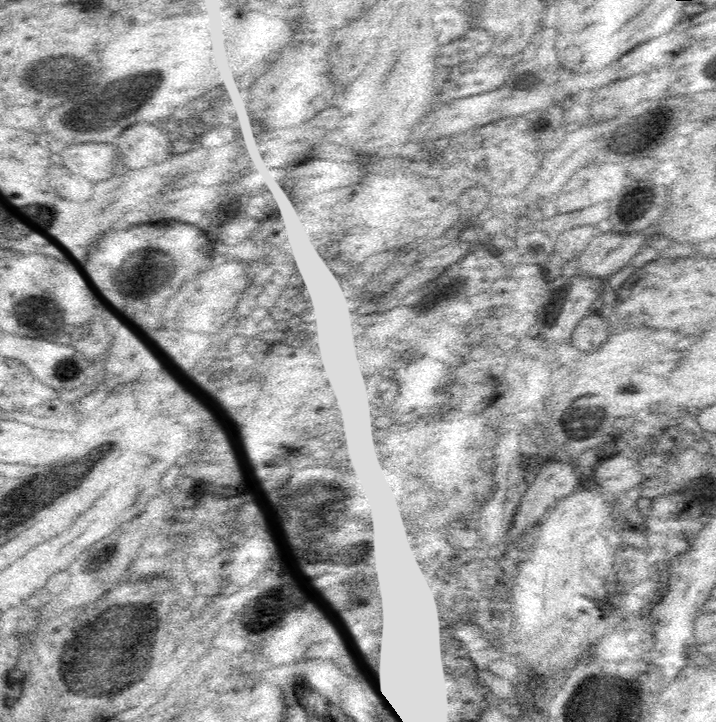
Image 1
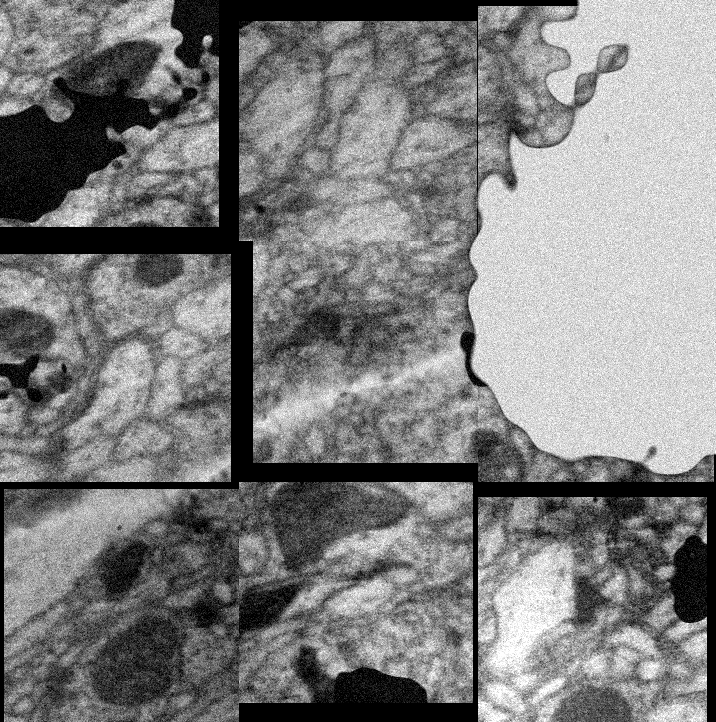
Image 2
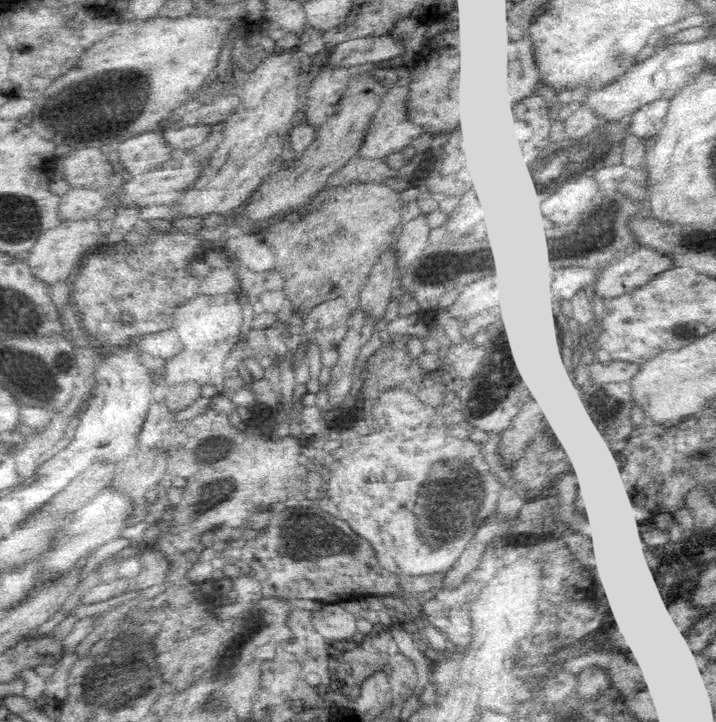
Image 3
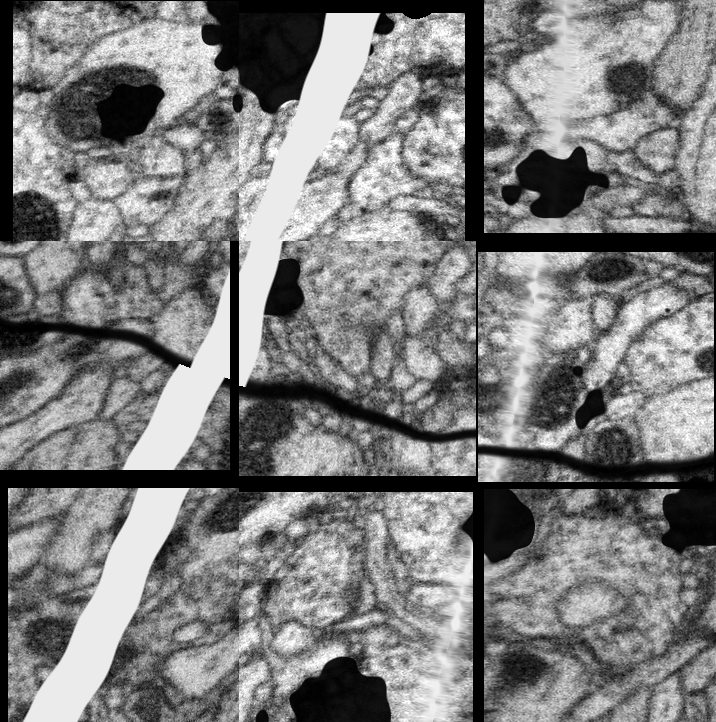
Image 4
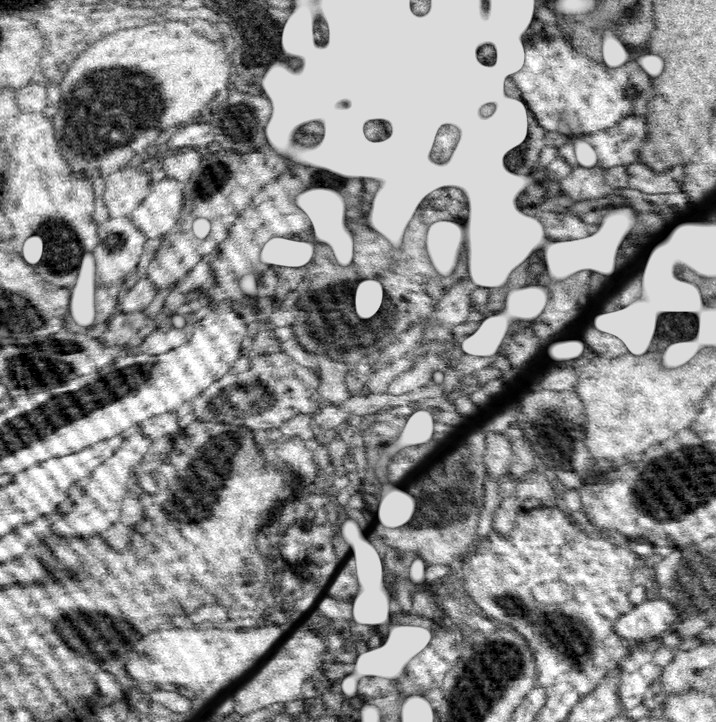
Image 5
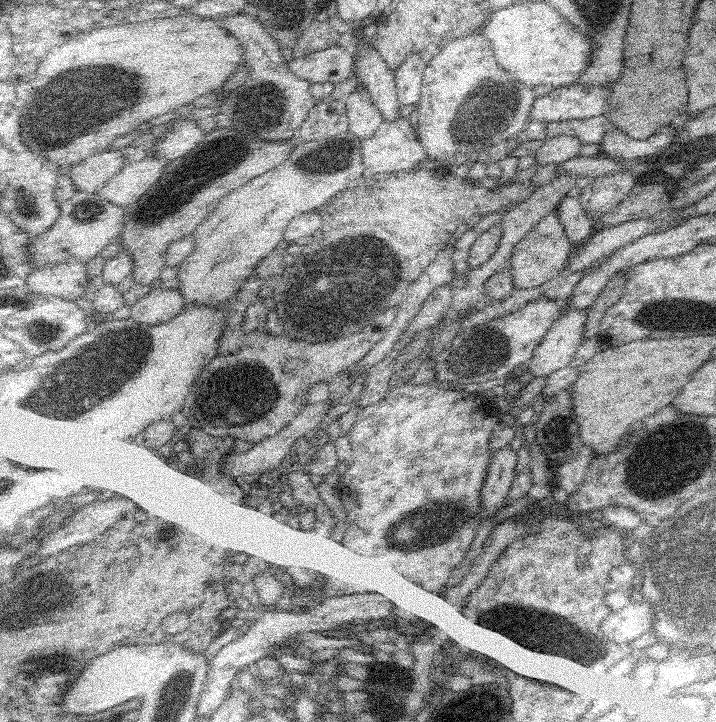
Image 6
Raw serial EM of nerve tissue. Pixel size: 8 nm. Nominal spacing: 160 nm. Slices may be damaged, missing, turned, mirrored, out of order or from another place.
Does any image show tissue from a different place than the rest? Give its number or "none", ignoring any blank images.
none

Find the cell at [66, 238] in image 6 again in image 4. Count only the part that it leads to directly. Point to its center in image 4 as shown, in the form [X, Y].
[94, 222]

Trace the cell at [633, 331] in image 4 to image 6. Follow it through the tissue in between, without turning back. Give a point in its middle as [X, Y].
[557, 349]

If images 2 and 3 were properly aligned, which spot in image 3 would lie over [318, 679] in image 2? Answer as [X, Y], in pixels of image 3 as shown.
[313, 687]

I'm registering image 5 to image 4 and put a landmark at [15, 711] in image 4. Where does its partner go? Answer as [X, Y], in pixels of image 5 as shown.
[45, 704]

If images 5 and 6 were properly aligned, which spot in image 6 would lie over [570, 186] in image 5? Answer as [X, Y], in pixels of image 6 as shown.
[555, 138]

